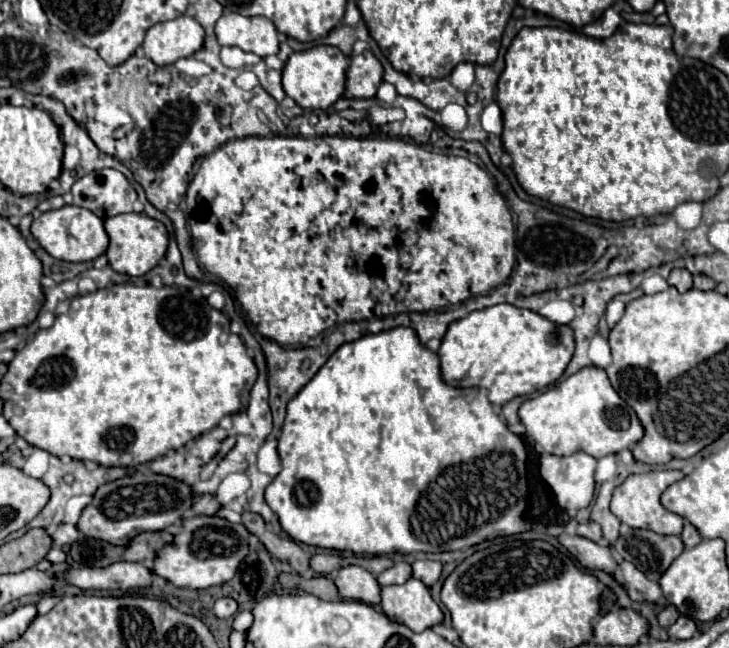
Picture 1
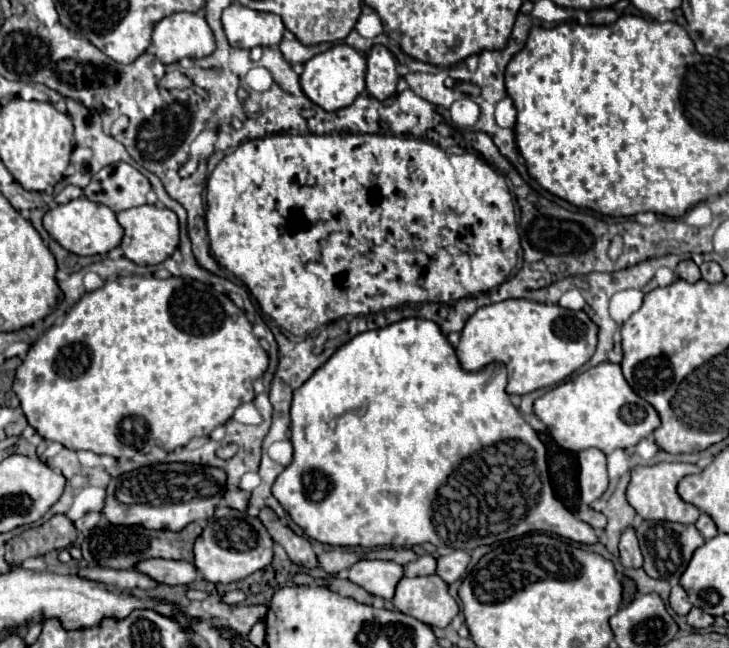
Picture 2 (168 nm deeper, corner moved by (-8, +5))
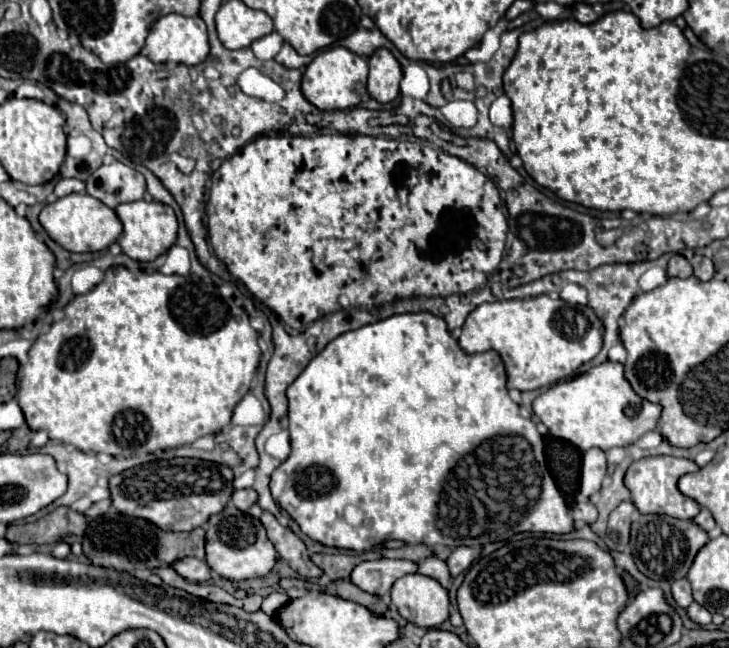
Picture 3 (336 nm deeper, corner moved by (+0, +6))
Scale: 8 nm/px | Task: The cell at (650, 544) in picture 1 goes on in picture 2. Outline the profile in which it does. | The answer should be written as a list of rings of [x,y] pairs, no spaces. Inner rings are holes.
[[[642,522],[636,530],[640,540],[640,550],[644,556],[644,570],[652,578],[668,580],[672,586],[678,584],[680,576],[684,574],[692,554],[696,548],[704,544],[702,534],[692,524],[678,524],[678,522]]]

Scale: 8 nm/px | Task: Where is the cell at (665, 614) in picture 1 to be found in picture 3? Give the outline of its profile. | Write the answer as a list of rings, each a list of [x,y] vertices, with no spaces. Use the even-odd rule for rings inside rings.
[[[678,579],[672,583],[672,597],[676,601],[678,607],[688,607],[692,603],[692,591],[690,591],[690,583],[686,579]]]

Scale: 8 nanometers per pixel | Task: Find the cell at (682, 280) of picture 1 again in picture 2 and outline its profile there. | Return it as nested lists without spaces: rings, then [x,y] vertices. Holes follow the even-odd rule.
[[[682,260],[676,266],[676,276],[686,280],[686,282],[698,282],[700,280],[700,270],[698,270],[698,266],[692,260]]]

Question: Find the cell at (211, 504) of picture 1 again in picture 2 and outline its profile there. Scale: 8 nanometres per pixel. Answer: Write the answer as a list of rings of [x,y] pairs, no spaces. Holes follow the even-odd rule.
[[[228,490],[224,494],[224,500],[234,510],[246,510],[248,508],[248,500],[250,500],[250,492],[244,492],[244,490]]]

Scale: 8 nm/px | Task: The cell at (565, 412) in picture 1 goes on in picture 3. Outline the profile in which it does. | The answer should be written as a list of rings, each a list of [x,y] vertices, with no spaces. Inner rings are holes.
[[[602,363],[592,367],[588,373],[582,373],[570,381],[560,381],[556,385],[552,385],[550,389],[546,389],[542,395],[538,395],[532,403],[534,413],[540,417],[540,421],[548,427],[552,437],[564,439],[572,445],[576,445],[580,451],[598,447],[602,451],[608,451],[612,447],[626,447],[632,445],[634,441],[638,441],[644,433],[654,431],[660,411],[662,407],[656,403],[650,403],[642,397],[638,397],[630,383],[624,379],[624,365],[622,363]]]

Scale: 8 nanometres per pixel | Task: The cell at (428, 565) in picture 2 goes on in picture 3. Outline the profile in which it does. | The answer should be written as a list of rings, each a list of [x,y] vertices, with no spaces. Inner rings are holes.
[[[428,557],[422,563],[418,563],[418,573],[436,579],[444,587],[448,585],[448,579],[450,579],[450,573],[448,573],[446,563],[442,559],[438,559],[438,557]]]

